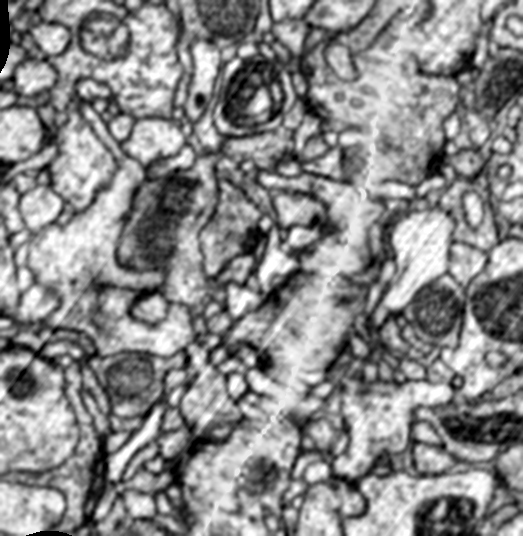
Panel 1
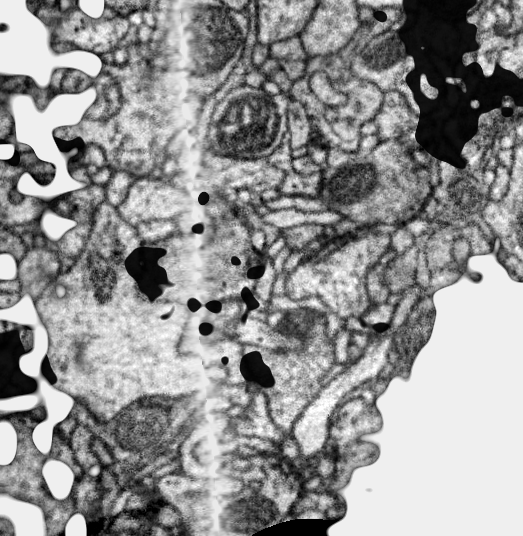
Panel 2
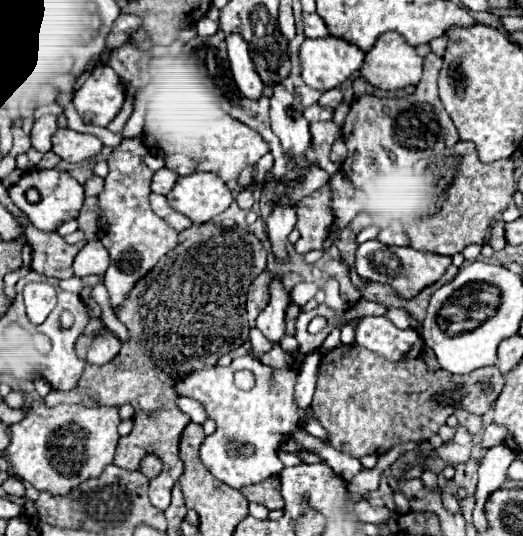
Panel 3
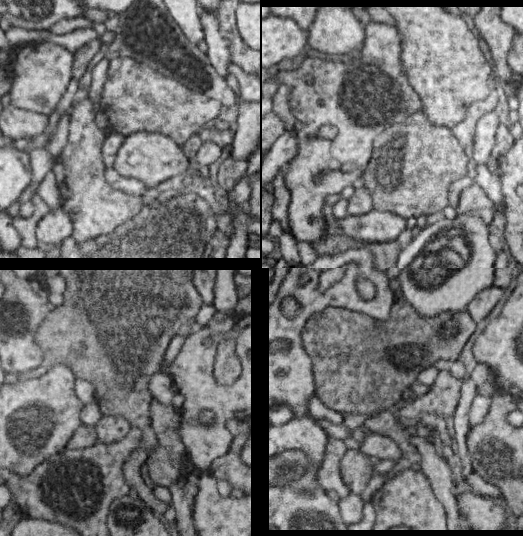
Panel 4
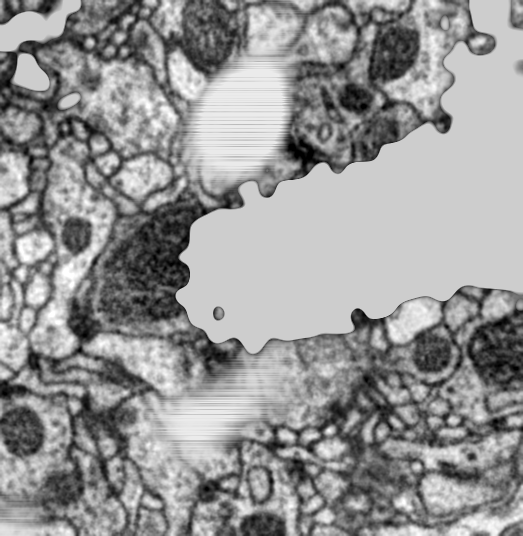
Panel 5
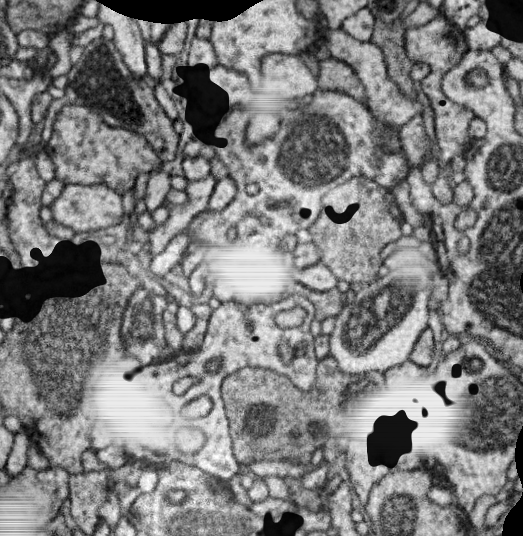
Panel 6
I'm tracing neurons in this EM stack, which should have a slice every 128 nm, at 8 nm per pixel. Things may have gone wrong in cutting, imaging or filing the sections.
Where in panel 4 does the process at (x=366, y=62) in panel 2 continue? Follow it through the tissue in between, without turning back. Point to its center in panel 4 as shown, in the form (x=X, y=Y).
(x=439, y=54)

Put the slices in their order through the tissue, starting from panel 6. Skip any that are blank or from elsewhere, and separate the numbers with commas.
6, 4, 3, 5, 1, 2

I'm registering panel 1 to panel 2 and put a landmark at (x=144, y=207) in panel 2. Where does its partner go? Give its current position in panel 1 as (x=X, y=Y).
(x=150, y=154)

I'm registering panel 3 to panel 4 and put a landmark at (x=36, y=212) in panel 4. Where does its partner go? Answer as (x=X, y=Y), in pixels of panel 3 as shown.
(x=79, y=238)

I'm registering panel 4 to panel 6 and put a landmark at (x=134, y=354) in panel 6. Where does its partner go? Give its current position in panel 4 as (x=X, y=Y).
(x=196, y=308)

